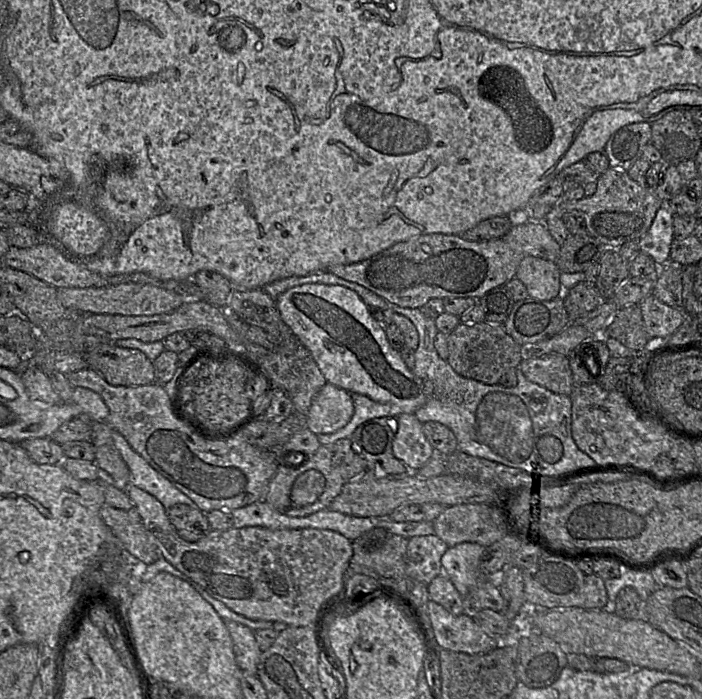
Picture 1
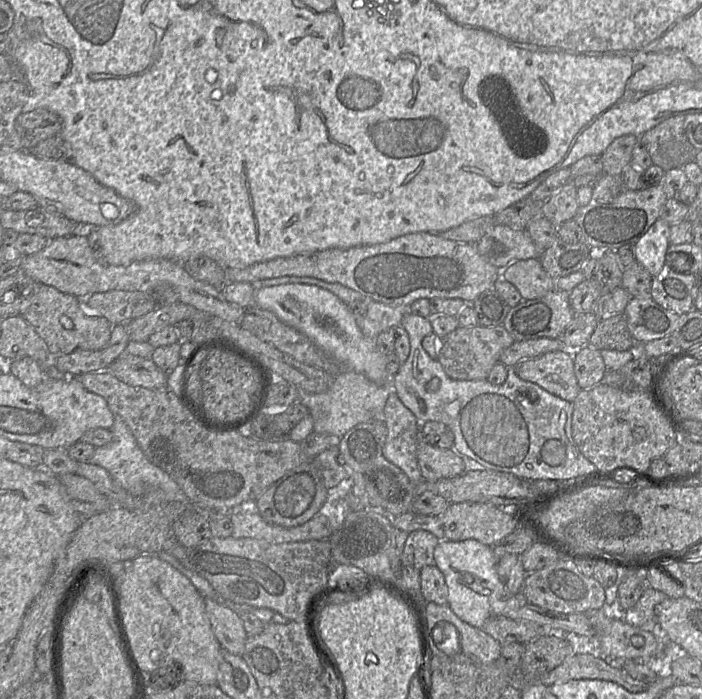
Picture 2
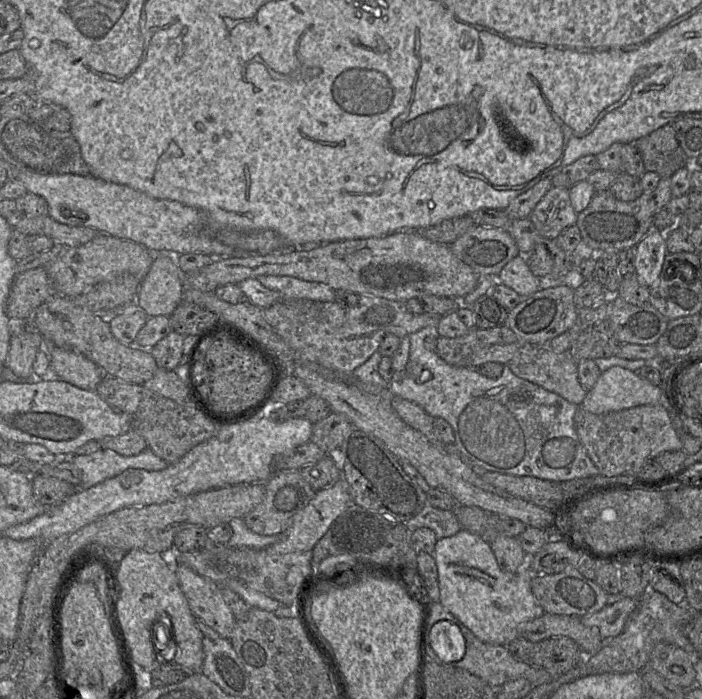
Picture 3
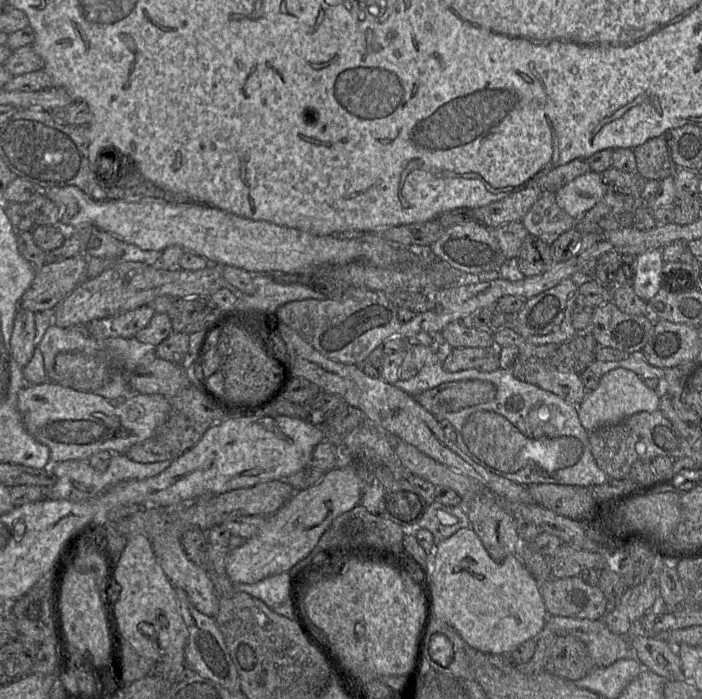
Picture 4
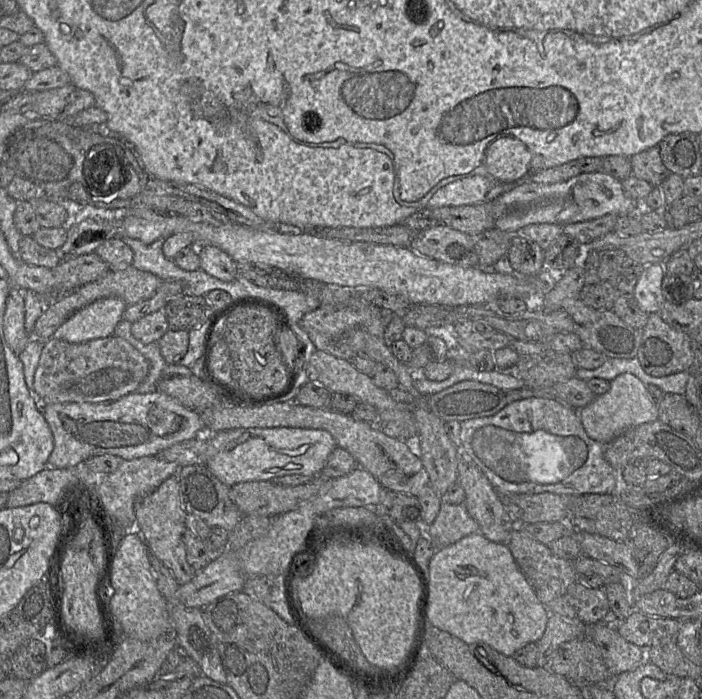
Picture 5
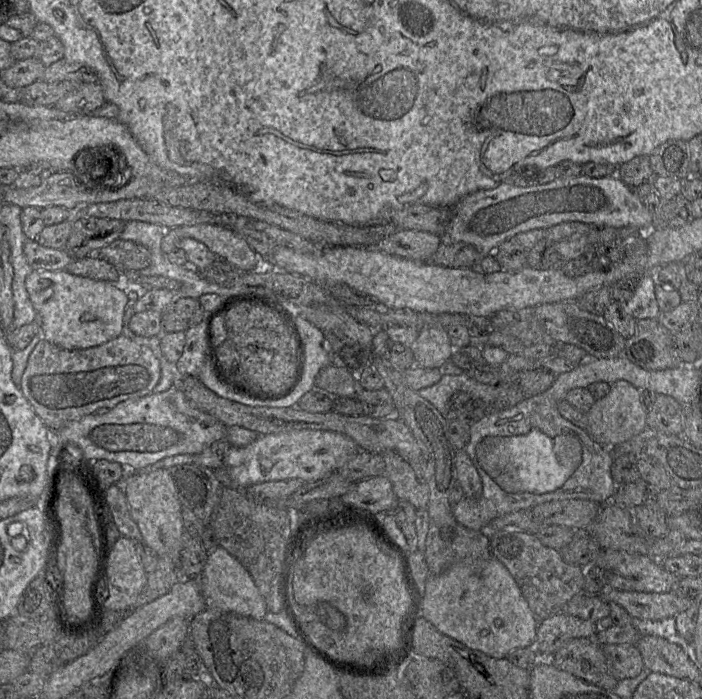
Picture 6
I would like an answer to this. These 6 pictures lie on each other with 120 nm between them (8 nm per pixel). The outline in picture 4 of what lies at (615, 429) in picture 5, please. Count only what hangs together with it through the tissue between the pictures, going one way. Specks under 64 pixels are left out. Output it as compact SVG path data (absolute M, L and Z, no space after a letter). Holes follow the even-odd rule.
M617 368L601 376L598 387L588 391L578 407L578 416L583 428L594 431L604 425L612 425L639 413L654 412L659 409L660 392L649 389L644 379L631 370Z

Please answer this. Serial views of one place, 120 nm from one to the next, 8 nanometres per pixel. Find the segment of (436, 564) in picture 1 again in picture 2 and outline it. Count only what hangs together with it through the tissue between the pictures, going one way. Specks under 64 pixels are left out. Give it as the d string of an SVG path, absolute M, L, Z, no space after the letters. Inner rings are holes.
M415 530L409 533L404 545L403 562L421 570L423 567L433 565L434 549L440 540L426 530Z

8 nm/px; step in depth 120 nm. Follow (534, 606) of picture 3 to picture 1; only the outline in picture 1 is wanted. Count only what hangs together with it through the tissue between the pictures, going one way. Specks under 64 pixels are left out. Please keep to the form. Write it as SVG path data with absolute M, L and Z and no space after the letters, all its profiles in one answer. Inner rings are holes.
M462 542L448 547L441 557L443 572L463 598L484 578L480 572L484 552L485 547L478 543Z

